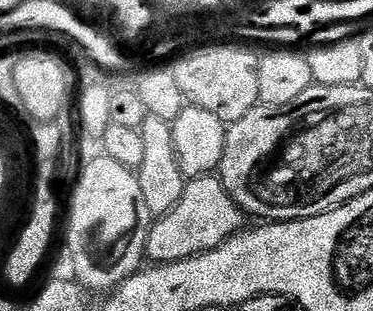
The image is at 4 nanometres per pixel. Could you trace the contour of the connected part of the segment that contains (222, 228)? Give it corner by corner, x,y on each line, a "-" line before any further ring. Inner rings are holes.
218,176
193,177
187,181
185,191
181,195
181,203
173,207
165,216
158,218
152,224
151,234
147,236
147,257
152,262
168,265
174,261
184,261
202,253
211,253
218,245
224,245
231,237
244,228
245,214
235,200
225,191
223,182

